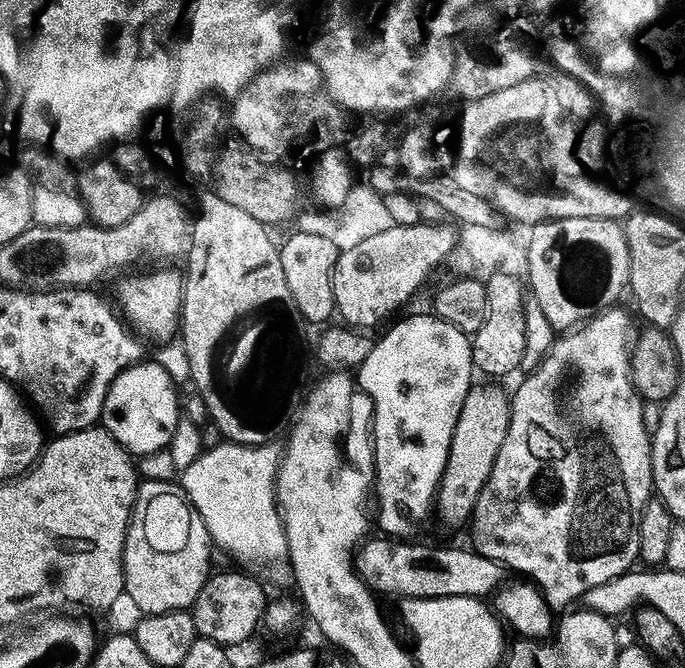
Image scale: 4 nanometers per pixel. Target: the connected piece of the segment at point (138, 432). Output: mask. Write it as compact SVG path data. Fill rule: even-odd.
M132 364L122 369L108 387L99 423L133 457L139 458L150 452L167 449L175 426L182 418L176 390L177 385L159 364Z

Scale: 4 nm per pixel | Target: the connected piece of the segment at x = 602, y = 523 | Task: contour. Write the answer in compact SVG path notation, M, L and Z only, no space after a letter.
M609 306L601 308L599 312L588 317L587 320L576 325L575 328L565 331L563 334L557 335L552 345L549 347L547 353L538 362L532 372L527 373L523 377L525 379L516 388L516 393L513 391L510 396L510 403L512 405L512 413L510 414L510 424L506 430L506 438L502 441L502 450L498 450L498 458L494 458L494 466L490 470L490 476L486 478L486 484L482 486L482 490L478 494L476 501L472 506L472 514L470 517L470 529L472 528L472 544L470 543L471 551L477 552L480 556L485 556L491 560L496 560L499 564L511 566L516 564L516 568L529 581L535 582L537 585L548 584L546 589L546 599L548 606L552 610L564 610L569 607L571 600L582 598L585 593L594 590L594 586L602 586L602 582L610 582L610 578L618 578L624 572L629 571L633 567L632 563L637 563L640 551L638 550L638 518L644 509L644 503L653 495L654 489L652 487L652 441L650 439L650 428L644 424L643 406L645 401L641 400L640 395L636 392L636 388L632 384L632 361L630 359L630 345L634 339L634 328L632 332L632 316L633 313L621 306Z

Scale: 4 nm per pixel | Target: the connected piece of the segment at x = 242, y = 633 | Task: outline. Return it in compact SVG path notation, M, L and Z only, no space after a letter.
M216 572L209 575L198 598L190 609L194 618L197 636L205 636L225 646L240 644L252 636L252 631L261 625L266 599L264 588L252 576L244 572Z

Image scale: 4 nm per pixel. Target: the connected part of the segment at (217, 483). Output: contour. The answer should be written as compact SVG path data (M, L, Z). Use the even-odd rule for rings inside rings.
M221 442L205 448L190 466L182 471L184 495L198 510L213 545L225 548L232 556L248 564L281 564L288 554L284 521L276 503L276 467L280 465L281 445L276 442L242 445Z

